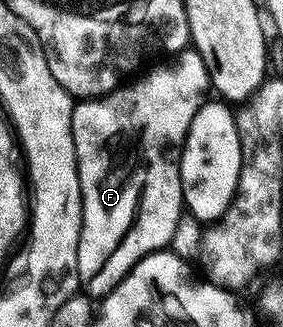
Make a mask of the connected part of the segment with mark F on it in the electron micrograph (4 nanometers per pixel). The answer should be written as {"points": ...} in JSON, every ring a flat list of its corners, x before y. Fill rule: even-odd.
{"points":[[185,48,171,60,165,62,168,62,165,66,156,66,149,74,141,73,139,75,141,78,137,82,129,81,127,84,121,84,102,98,80,100,72,107,74,152,78,164,78,180,82,188,82,228,78,240,78,276,80,277,80,290,93,300,102,300,107,294,112,293,112,289,119,286,120,281,128,277,128,274,136,268,137,264,144,261,146,255,163,251,167,247,164,245,175,236,176,229,180,226,180,213,183,215,186,210,184,189,180,179,180,154,184,150,184,141,198,108,209,97,210,83,206,64,195,48]]}

